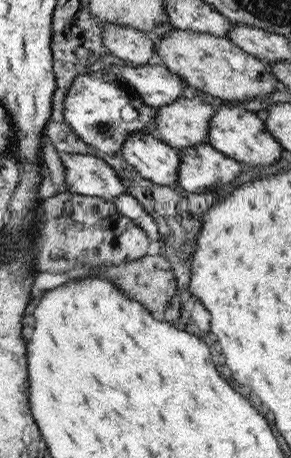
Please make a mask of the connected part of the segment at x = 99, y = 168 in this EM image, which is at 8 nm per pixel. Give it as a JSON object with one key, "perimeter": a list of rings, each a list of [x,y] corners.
{"perimeter":[[[60,153],[65,168],[64,188],[80,195],[92,195],[106,201],[126,193],[114,168],[105,159],[80,153]]]}

